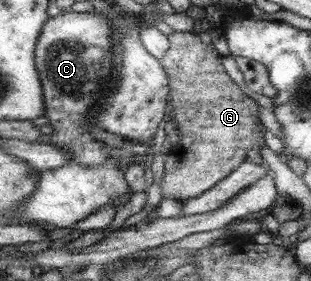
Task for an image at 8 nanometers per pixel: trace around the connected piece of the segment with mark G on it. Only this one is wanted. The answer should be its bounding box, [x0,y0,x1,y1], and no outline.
[160,31,266,201]

